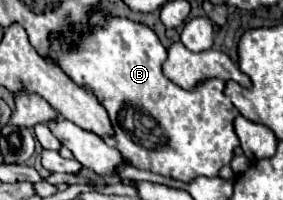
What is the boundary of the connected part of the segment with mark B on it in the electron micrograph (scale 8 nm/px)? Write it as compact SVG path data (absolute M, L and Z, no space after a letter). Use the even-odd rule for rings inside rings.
M108 16L104 26L92 26L90 22L76 30L70 28L72 36L64 38L60 32L50 32L50 56L76 80L76 84L88 84L104 104L114 134L106 138L110 146L116 146L124 158L126 164L150 170L156 174L172 176L178 180L192 180L196 176L216 176L218 170L226 164L230 164L234 156L234 148L240 144L238 136L234 132L234 118L240 114L236 106L224 96L224 82L218 78L208 78L198 82L192 90L184 90L172 80L168 80L162 74L162 62L164 62L164 46L146 24L120 18L120 16ZM124 104L130 106L130 114L126 114L126 122L120 124L118 114L124 108Z

